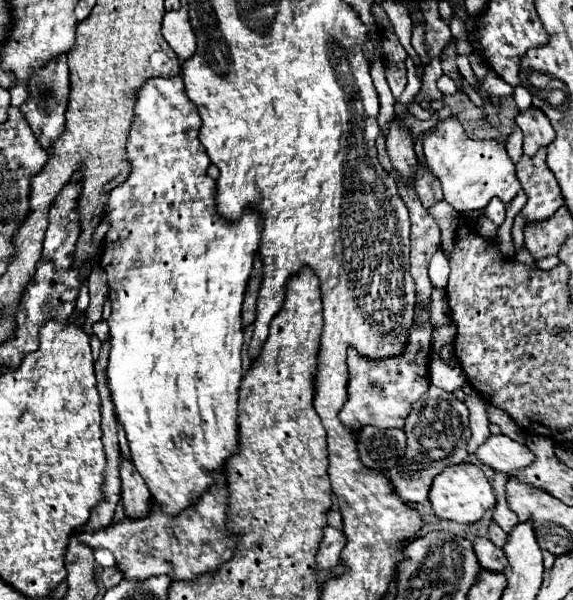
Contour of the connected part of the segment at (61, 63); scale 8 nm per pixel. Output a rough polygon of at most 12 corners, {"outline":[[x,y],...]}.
{"outline":[[65,55],[35,71],[21,107],[43,149],[61,135],[69,95]]}

